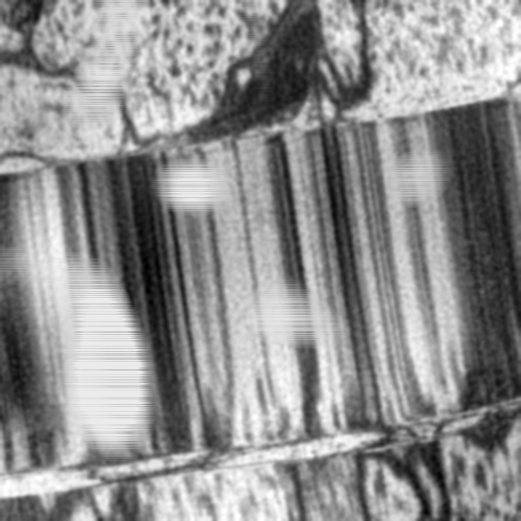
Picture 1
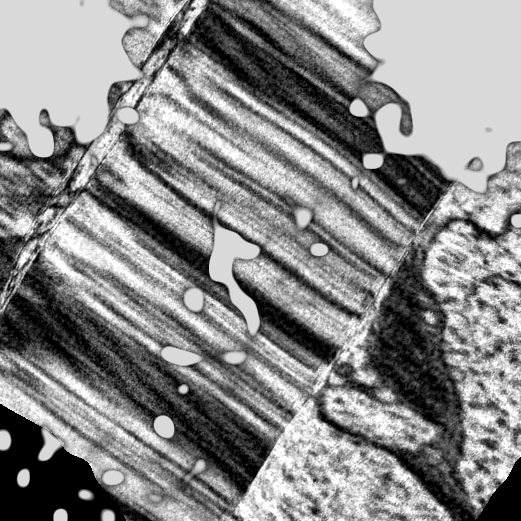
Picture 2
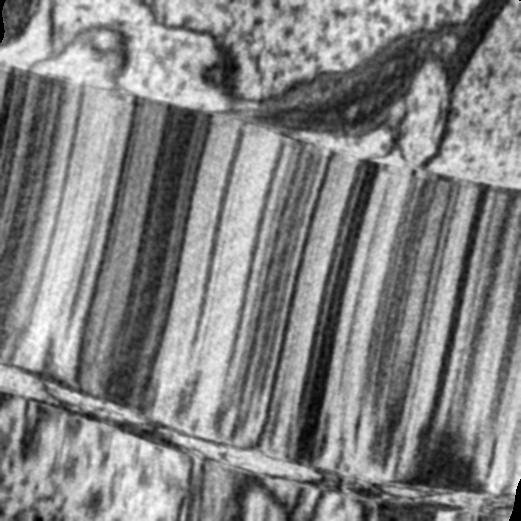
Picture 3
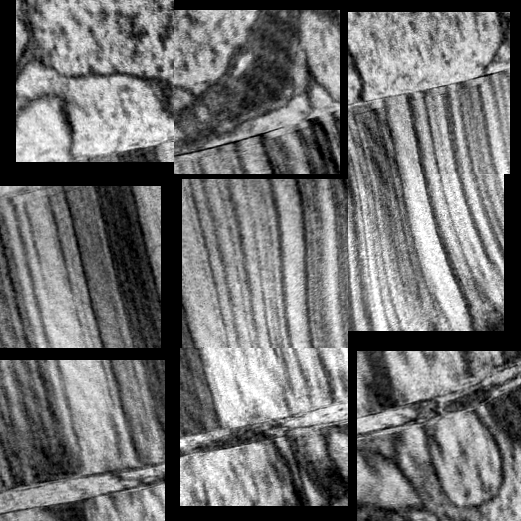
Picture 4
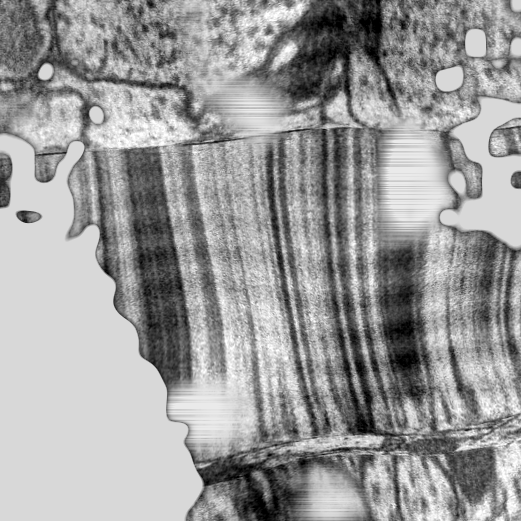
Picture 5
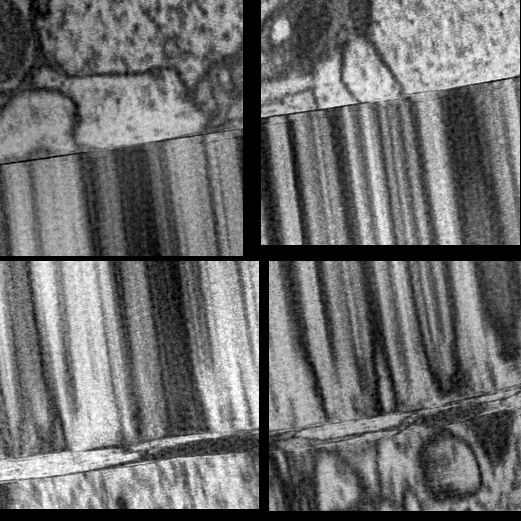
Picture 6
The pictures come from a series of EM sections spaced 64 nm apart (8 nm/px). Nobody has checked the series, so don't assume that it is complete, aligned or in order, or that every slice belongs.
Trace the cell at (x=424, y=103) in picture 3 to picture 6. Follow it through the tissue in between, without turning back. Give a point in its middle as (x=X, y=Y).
(x=368, y=80)

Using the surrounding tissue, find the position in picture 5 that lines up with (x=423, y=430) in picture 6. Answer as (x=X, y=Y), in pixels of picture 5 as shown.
(x=405, y=454)

